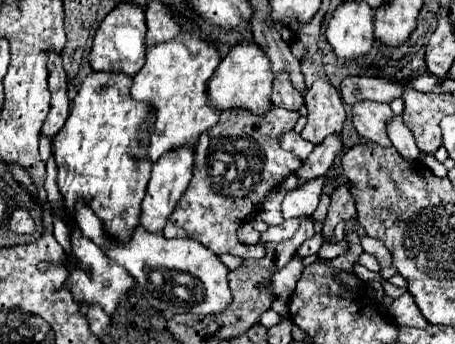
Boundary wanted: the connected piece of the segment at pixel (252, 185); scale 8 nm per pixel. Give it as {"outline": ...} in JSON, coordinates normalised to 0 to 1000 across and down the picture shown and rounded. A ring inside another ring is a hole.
{"outline":[[[596,308],[578,337],[552,331],[538,314],[495,320],[486,331],[486,355],[442,390],[429,424],[424,523],[376,616],[358,663],[358,686],[424,692],[473,738],[499,733],[534,756],[582,744],[582,715],[530,709],[521,698],[521,663],[569,610],[578,576],[626,506],[662,483],[662,465],[648,448],[626,442],[609,407],[622,384],[648,366],[653,343],[657,326],[604,308]],[[490,448],[512,448],[512,471],[490,471]]]}

